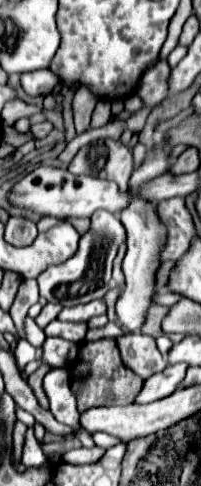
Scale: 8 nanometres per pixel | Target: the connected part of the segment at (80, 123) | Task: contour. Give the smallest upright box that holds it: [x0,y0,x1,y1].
[73,86,99,134]

